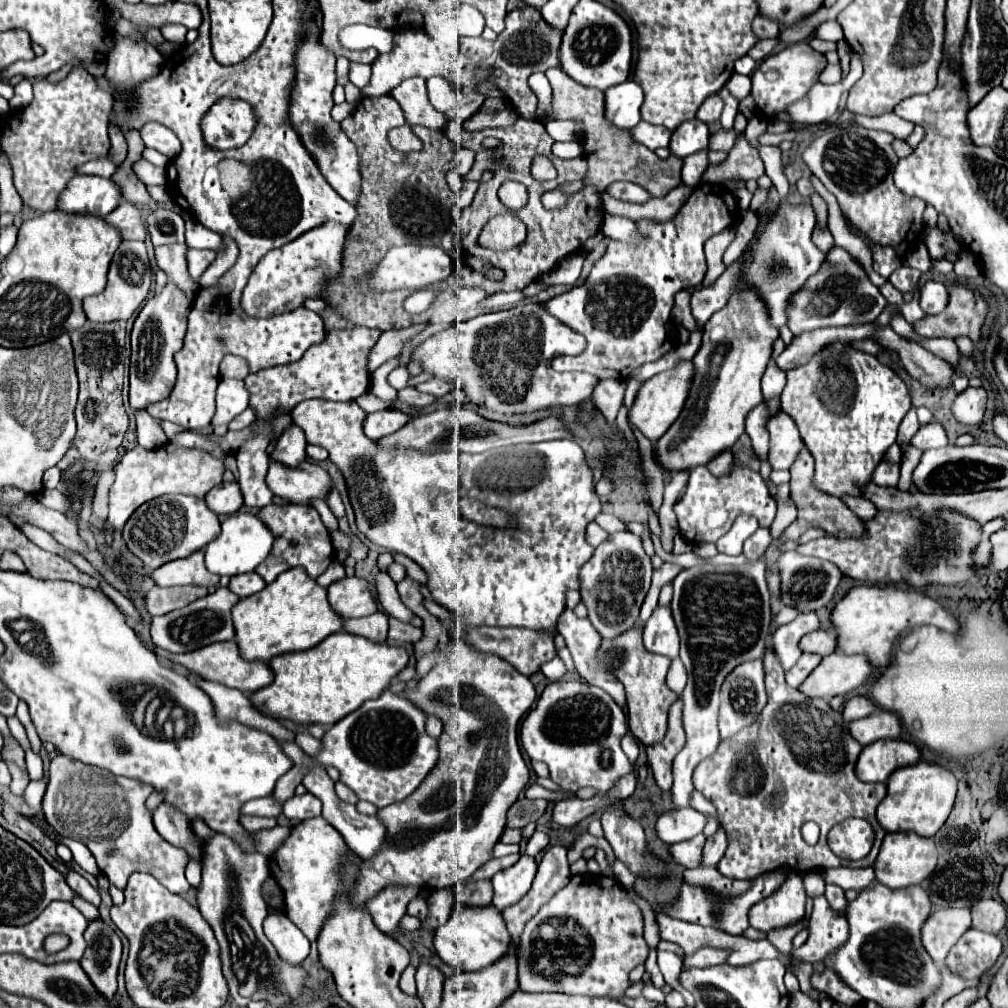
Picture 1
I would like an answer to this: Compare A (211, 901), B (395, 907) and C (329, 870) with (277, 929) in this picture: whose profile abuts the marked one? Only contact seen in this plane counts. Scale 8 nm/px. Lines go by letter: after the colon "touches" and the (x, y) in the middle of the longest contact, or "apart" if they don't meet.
A: touches (275, 946)
B: apart
C: touches (298, 928)

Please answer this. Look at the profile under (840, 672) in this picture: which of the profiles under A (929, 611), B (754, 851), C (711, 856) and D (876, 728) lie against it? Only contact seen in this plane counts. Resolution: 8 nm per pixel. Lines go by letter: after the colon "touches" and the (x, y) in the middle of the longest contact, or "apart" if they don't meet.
A: touches (860, 654)
B: touches (812, 697)
C: apart
D: apart

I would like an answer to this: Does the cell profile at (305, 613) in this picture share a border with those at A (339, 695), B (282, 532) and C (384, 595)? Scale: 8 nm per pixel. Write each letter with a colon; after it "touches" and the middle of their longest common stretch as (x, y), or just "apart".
A: touches (306, 649)
B: touches (293, 567)
C: apart

